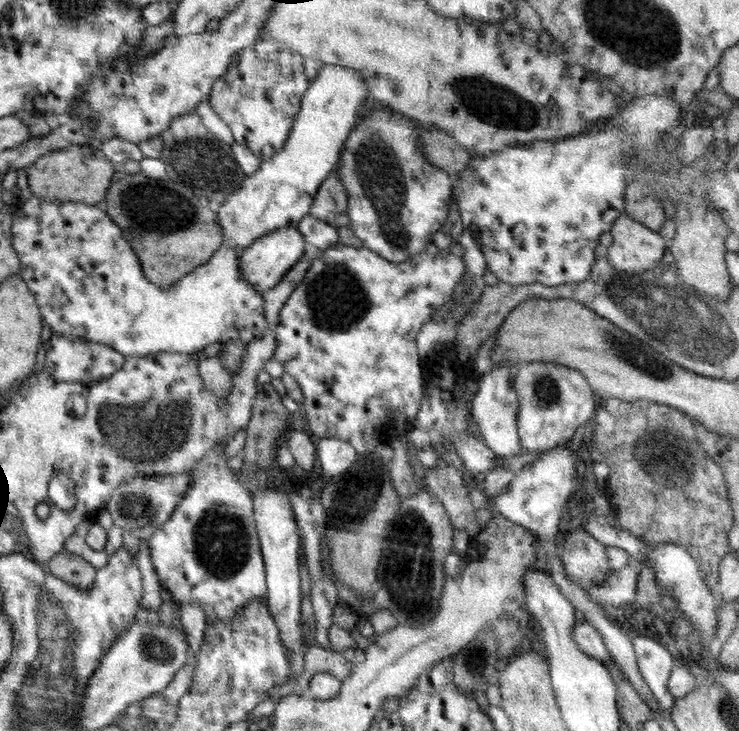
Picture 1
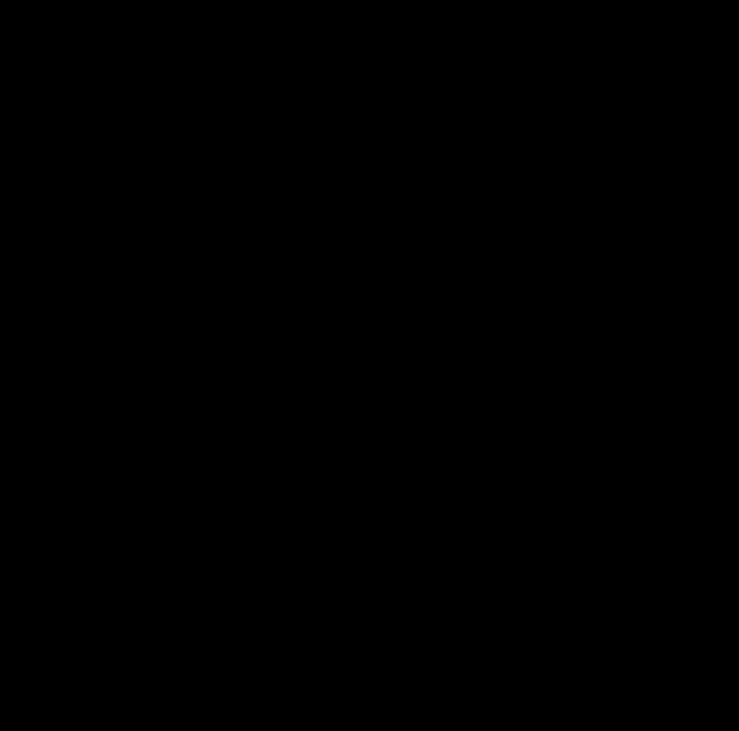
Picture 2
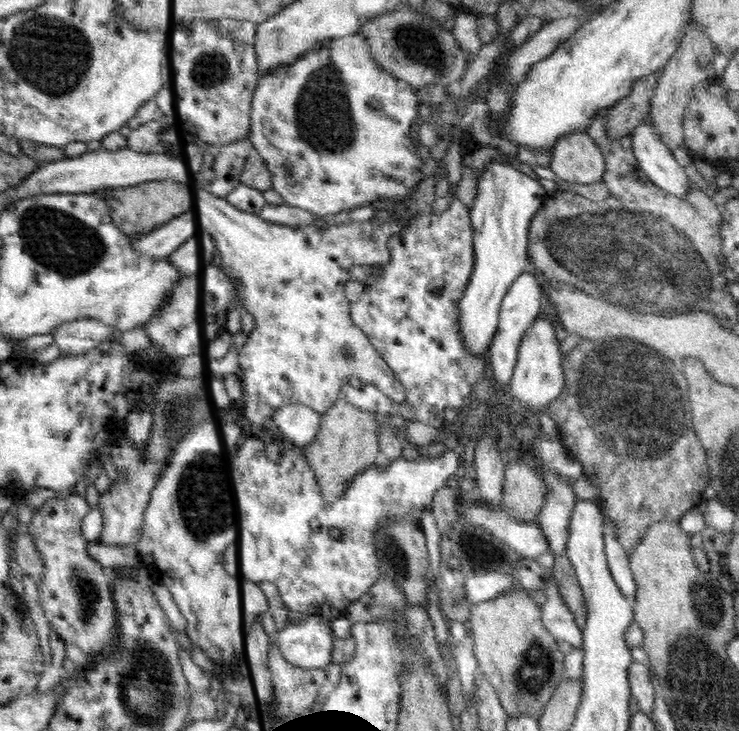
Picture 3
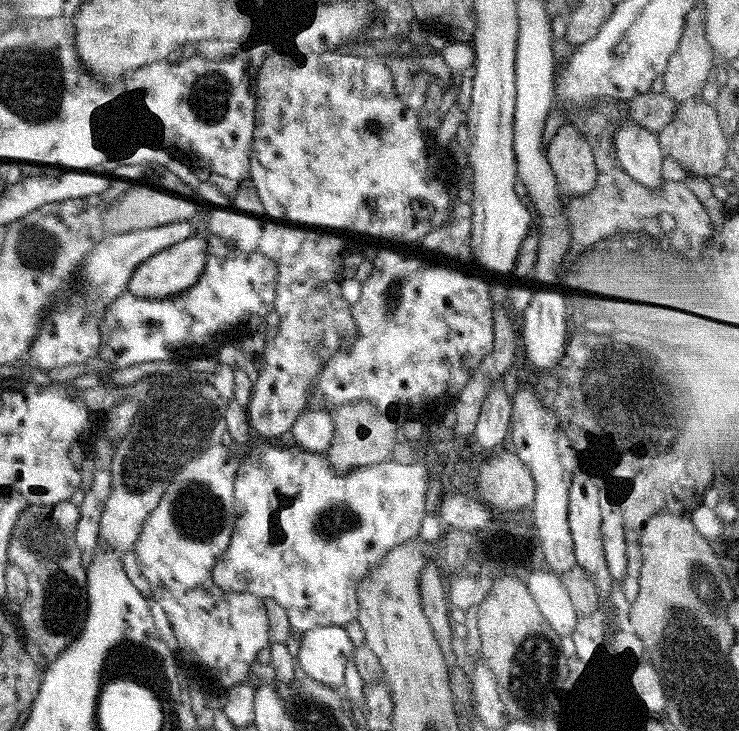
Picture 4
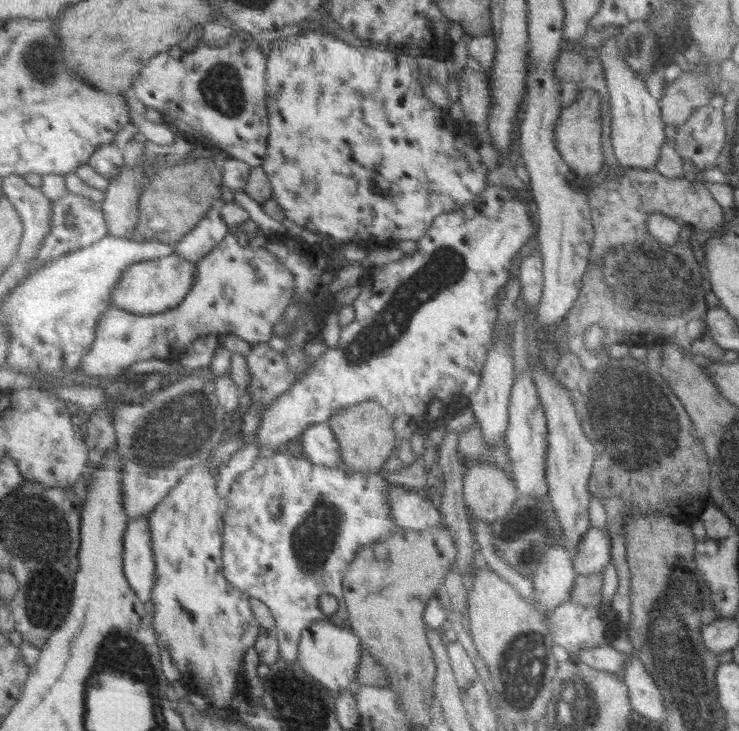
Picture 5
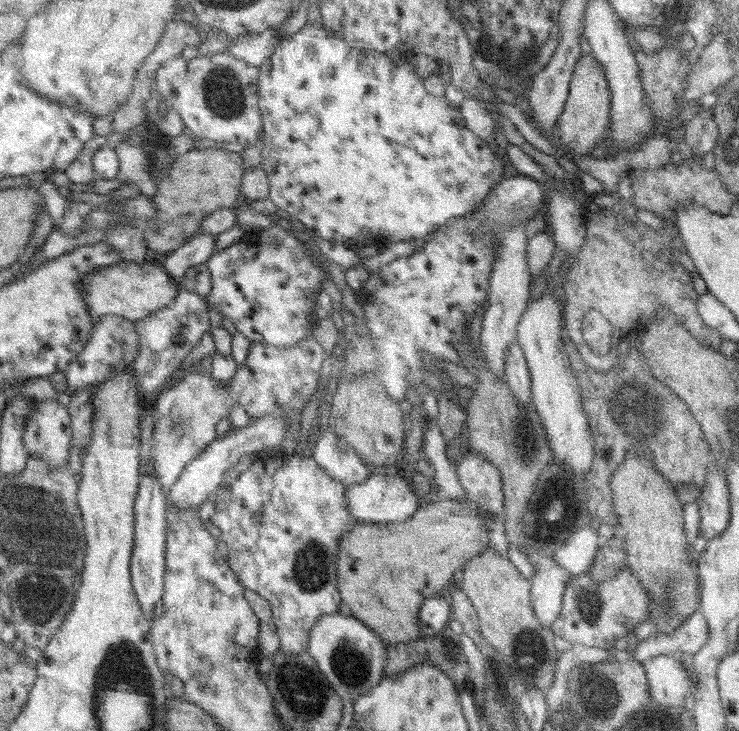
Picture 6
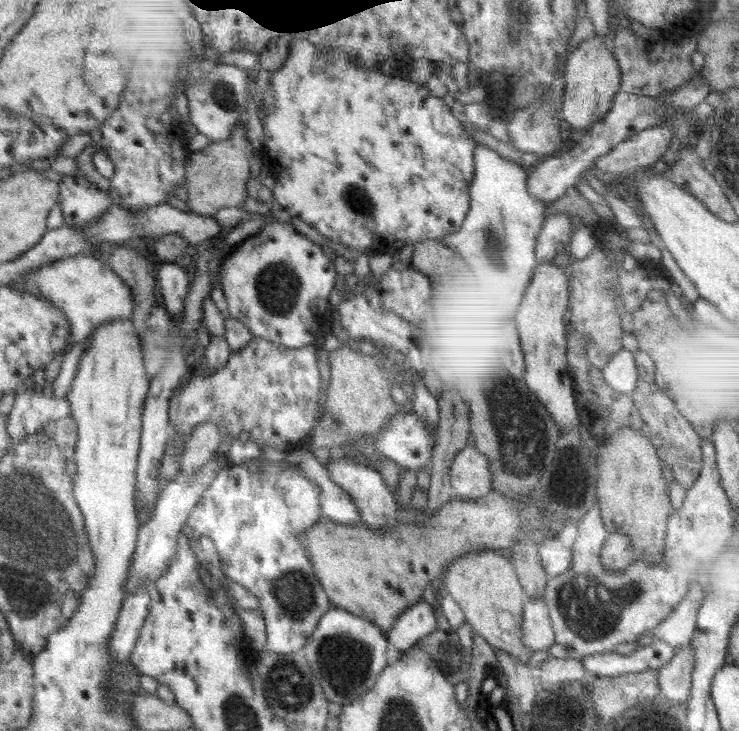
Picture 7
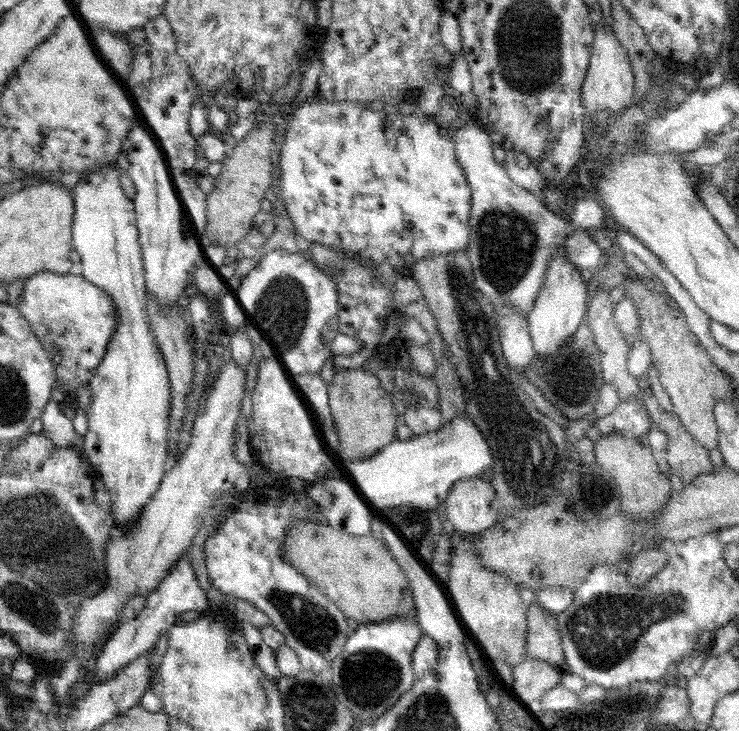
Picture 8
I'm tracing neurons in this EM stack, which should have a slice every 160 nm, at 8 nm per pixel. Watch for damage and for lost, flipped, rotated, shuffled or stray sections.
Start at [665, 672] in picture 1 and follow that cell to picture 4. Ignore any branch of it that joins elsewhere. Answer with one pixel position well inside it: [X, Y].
[611, 516]

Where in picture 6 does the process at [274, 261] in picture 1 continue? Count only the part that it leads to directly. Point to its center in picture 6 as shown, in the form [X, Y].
[130, 291]

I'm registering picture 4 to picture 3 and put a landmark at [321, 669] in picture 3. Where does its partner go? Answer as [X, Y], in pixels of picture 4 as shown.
[327, 681]

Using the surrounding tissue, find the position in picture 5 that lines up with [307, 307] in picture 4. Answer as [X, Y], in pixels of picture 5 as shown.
[307, 317]

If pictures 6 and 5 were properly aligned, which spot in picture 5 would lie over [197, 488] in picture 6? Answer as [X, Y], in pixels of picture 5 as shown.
[193, 489]

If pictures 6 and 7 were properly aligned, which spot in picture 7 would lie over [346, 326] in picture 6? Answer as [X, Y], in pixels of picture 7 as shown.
[344, 329]

